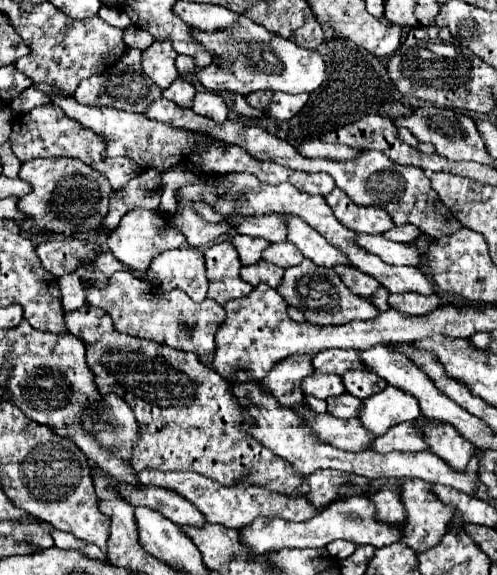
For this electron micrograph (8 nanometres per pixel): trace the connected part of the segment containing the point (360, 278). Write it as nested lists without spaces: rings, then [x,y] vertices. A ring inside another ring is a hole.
[[[334,268],[334,270],[342,278],[342,282],[350,288],[350,292],[354,292],[360,298],[368,300],[380,288],[378,280],[374,280],[372,276],[360,272],[358,268]]]

